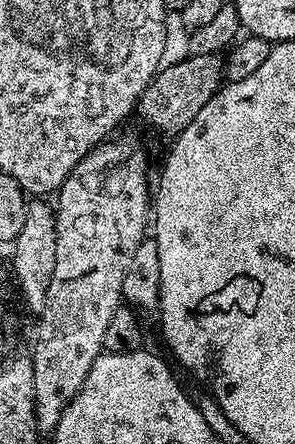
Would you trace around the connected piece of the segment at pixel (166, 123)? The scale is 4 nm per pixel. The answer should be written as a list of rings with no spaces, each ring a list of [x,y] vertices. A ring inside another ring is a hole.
[[[190,54],[172,68],[164,68],[155,74],[151,82],[144,88],[136,107],[137,117],[142,117],[150,126],[155,126],[162,134],[176,136],[192,120],[196,120],[196,112],[216,96],[216,92],[224,85],[224,58],[219,54]]]

